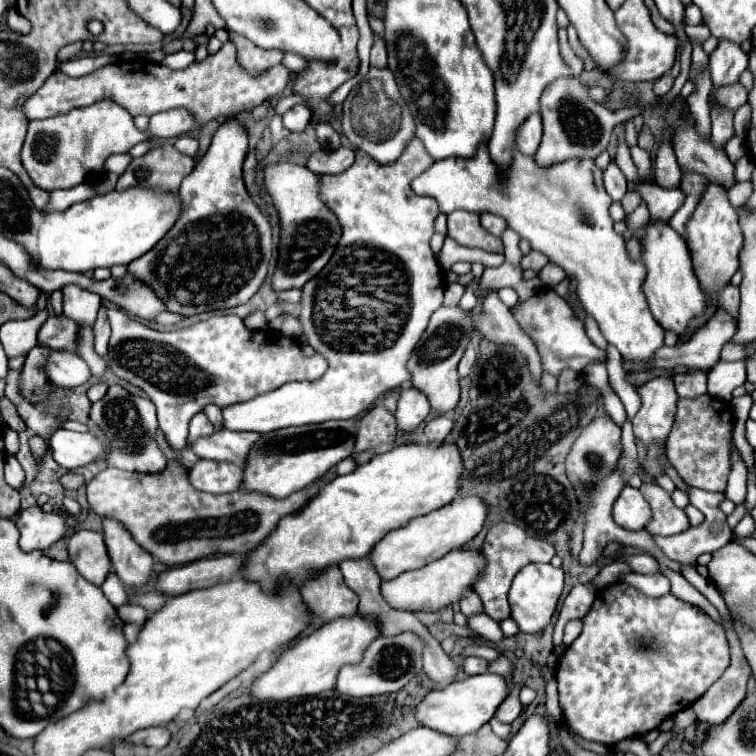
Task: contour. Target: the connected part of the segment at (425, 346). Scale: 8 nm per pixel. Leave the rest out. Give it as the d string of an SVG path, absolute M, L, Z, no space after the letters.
M443 305L439 307L433 315L431 315L431 321L429 321L429 327L425 329L419 345L415 347L409 363L407 363L407 369L409 373L413 375L413 387L421 389L431 407L437 411L437 413L451 413L459 401L459 375L457 375L457 363L461 361L465 349L467 349L467 343L471 341L471 313L469 311L463 311L459 305Z

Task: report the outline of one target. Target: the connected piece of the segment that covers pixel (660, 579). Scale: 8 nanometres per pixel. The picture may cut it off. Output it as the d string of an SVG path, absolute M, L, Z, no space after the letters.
M625 575L623 581L649 597L663 597L669 593L669 579L663 575L645 575L645 577L629 577Z

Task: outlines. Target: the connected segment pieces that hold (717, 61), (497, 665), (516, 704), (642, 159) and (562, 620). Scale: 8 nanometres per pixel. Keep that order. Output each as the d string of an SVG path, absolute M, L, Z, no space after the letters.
M719 41L717 49L709 57L713 85L723 87L739 81L739 75L747 69L747 53L733 41Z
M499 655L495 661L489 663L489 671L491 671L491 673L499 673L499 675L503 675L503 677L509 677L509 681L511 681L513 663L511 663L505 655Z
M515 685L513 689L511 689L511 695L501 703L501 707L497 709L497 713L495 713L495 719L499 719L501 723L513 723L519 715L521 715L521 711L523 711L523 705L521 705L521 701L519 701L519 685Z
M637 145L630 149L631 157L638 169L639 184L645 183L646 177L649 175L651 170L651 159L645 150L639 148Z
M577 585L571 589L571 593L565 597L563 601L563 609L561 609L561 615L559 615L559 621L555 625L555 633L553 633L553 643L555 647L561 645L561 639L563 639L563 627L567 621L571 619L581 619L583 613L589 613L593 601L595 601L597 593L595 589L587 587L587 585Z

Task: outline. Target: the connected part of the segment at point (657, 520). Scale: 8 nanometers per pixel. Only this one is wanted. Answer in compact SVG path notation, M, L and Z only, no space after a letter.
M643 483L641 493L653 509L653 519L647 525L647 531L651 535L675 535L689 527L685 511L675 507L671 495L657 483Z

